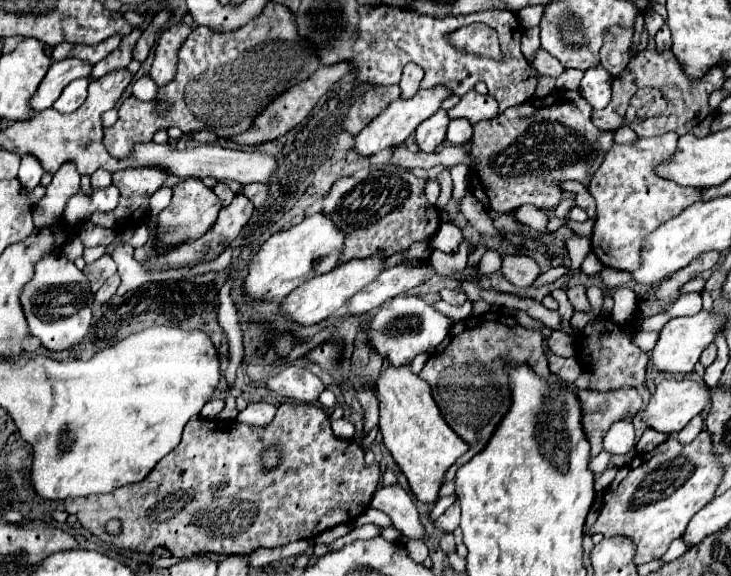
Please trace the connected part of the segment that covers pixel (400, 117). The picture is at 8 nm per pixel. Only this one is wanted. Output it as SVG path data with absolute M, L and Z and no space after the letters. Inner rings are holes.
M434 88L434 90L418 90L412 98L398 98L394 100L382 114L378 114L378 118L374 118L360 134L354 136L354 146L352 150L360 156L374 156L386 148L396 148L400 146L416 128L418 124L422 124L426 118L430 118L432 114L436 114L436 110L440 108L442 100L450 96L450 90L442 88Z

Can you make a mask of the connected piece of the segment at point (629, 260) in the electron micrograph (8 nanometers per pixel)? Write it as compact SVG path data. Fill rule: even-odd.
M666 132L664 136L638 138L638 142L630 146L612 144L606 152L606 160L596 170L588 192L596 200L596 222L592 232L592 246L598 248L594 254L602 264L616 270L636 270L638 254L644 234L656 230L662 222L678 216L686 206L698 200L702 190L682 188L676 182L654 176L654 166L658 162L668 162L676 150L676 132ZM612 264L628 264L628 266L612 266Z

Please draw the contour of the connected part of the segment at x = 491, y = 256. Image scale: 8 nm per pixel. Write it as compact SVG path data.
M490 249L481 258L479 264L479 277L500 271L501 259L496 250Z

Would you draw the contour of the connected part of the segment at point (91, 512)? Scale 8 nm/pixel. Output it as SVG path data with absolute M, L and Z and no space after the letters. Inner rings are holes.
M282 404L274 420L264 426L250 426L238 420L208 420L194 416L188 420L180 444L154 466L154 470L142 482L122 486L110 494L94 494L86 498L66 498L66 512L76 514L80 524L118 548L146 552L162 546L172 556L194 554L250 554L258 548L286 546L296 540L306 540L322 534L338 524L356 520L372 502L372 496L380 482L380 464L366 466L364 448L356 440L336 438L330 428L330 420L322 408L314 404ZM278 444L282 450L282 462L274 470L262 470L260 452ZM118 518L122 522L122 534L110 536L104 526L108 520Z

